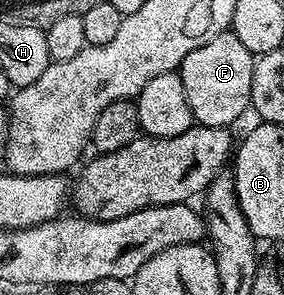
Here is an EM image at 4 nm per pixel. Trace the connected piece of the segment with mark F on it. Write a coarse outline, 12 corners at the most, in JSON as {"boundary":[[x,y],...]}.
{"boundary":[[232,30],[179,65],[201,127],[249,114],[256,59]]}

